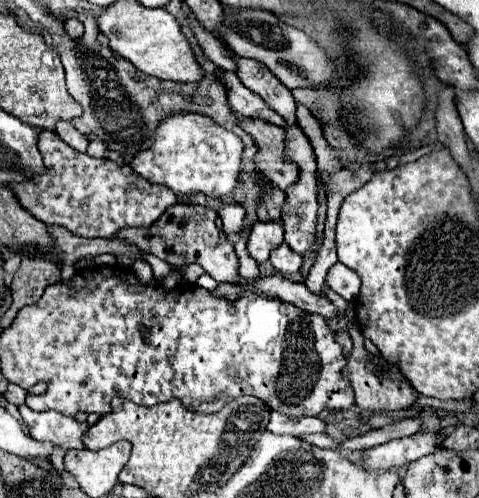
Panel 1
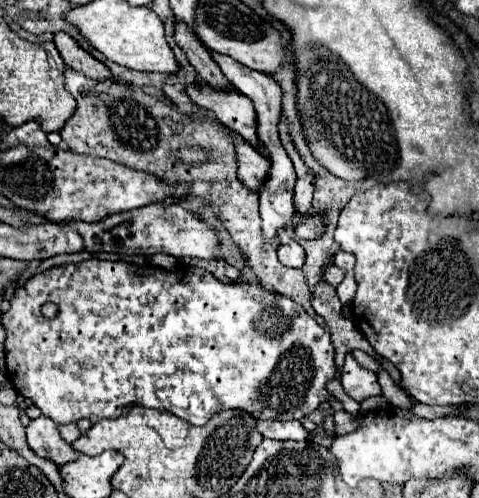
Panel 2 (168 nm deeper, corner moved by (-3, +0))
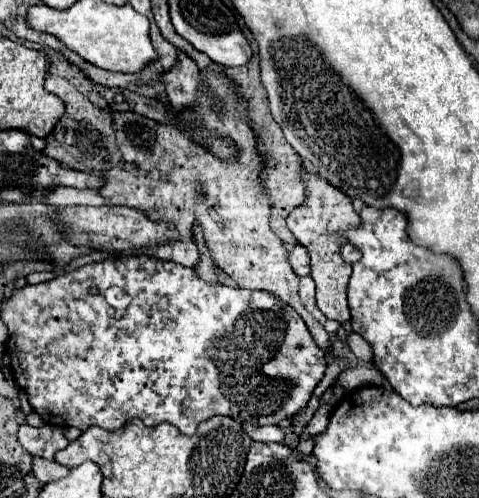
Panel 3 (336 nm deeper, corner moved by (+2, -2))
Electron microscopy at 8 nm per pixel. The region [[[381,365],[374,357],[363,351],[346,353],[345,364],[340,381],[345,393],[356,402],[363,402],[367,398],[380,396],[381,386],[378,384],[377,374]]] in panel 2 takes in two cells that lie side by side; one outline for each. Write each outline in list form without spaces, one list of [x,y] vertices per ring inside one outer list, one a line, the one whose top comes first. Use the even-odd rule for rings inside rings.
[[[353,351],[351,352],[354,355],[355,360],[358,361],[358,365],[362,366],[366,370],[370,370],[370,372],[374,371],[374,374],[378,374],[380,372],[381,365],[379,361],[376,361],[374,357],[369,356],[366,352],[363,351]]]
[[[346,353],[345,364],[340,381],[345,393],[356,402],[363,402],[367,398],[380,396],[381,386],[374,371],[366,370],[358,365],[352,353]]]

